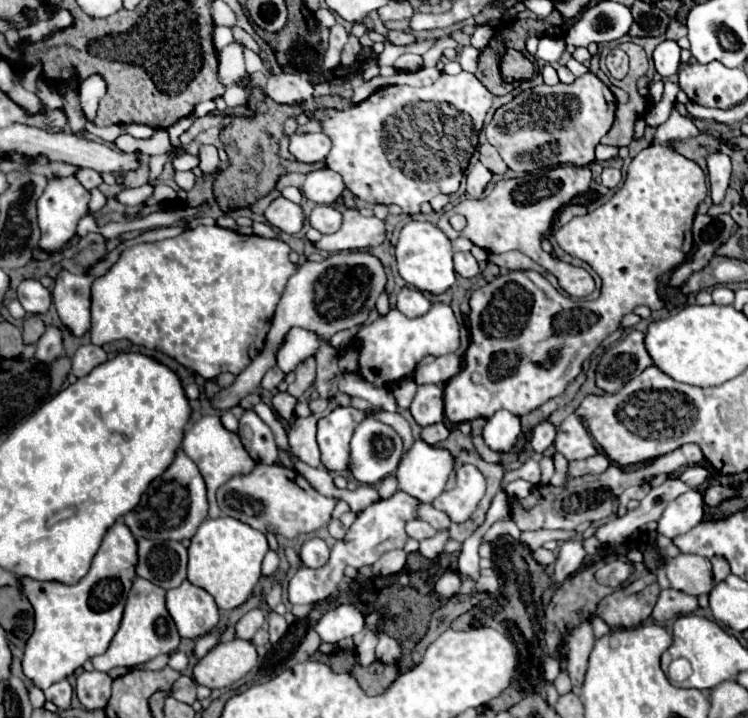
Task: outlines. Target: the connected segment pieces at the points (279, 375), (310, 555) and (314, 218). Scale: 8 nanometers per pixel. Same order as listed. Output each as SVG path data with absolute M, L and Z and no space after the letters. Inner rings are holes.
M274 367L274 369L270 369L266 375L264 375L264 379L262 379L262 387L264 389L268 389L268 391L274 391L282 381L284 381L284 373L278 369L278 367Z
M310 539L310 541L306 541L302 545L300 557L302 557L302 561L304 561L306 567L318 569L318 567L324 567L328 563L330 549L328 549L328 545L322 539Z
M316 205L310 213L310 225L320 233L334 233L340 229L342 213L330 205Z

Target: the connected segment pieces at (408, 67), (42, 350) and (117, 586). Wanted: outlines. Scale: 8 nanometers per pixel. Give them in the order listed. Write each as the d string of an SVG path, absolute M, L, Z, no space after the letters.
M406 53L406 55L400 55L394 63L394 69L396 71L418 71L422 69L422 57L420 55L412 55L412 53Z
M48 327L46 333L40 337L40 341L36 343L36 359L42 363L52 363L62 355L64 355L62 335L56 327Z
M118 519L104 535L104 541L92 561L90 573L84 575L76 585L64 585L64 583L56 583L56 581L42 583L42 581L32 581L32 579L24 581L24 595L28 597L28 601L34 607L36 627L34 627L34 633L30 635L30 639L26 641L22 667L24 667L26 677L32 679L36 687L48 689L52 683L66 679L70 673L74 673L78 667L82 667L84 661L88 661L108 649L110 641L114 639L114 635L120 627L124 605L126 605L128 593L136 579L136 565L138 565L136 539L134 539L130 527L122 519Z

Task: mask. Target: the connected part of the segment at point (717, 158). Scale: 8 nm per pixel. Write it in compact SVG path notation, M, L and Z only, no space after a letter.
M714 153L708 157L708 175L710 175L710 195L714 203L724 199L724 193L730 183L730 157L724 153Z

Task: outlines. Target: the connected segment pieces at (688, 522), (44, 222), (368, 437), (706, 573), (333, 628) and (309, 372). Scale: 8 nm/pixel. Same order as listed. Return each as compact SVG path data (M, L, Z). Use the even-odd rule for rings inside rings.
M692 489L680 497L676 497L662 517L658 519L658 533L664 537L678 537L682 533L688 533L692 527L696 527L702 521L704 515L704 499L702 495Z
M76 177L50 179L48 187L44 189L44 193L38 201L38 223L40 223L40 231L42 231L40 247L42 249L60 249L62 245L66 245L76 233L78 219L88 211L88 201L90 201L90 193L82 187L82 183Z
M364 419L354 429L352 441L350 441L350 459L346 475L352 475L356 481L366 485L376 485L384 477L392 475L398 467L398 459L402 455L402 439L400 435L390 427L376 419Z
M680 553L678 557L670 559L666 563L666 575L670 579L672 589L684 591L694 597L702 593L710 593L714 587L712 565L708 559L698 555Z
M338 605L328 611L314 627L324 643L340 643L364 629L364 617L354 605Z
M308 357L296 367L296 381L290 383L288 393L294 397L302 397L304 391L314 383L314 377L316 377L316 359Z

